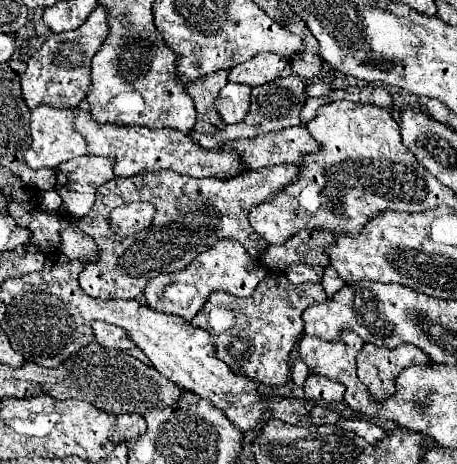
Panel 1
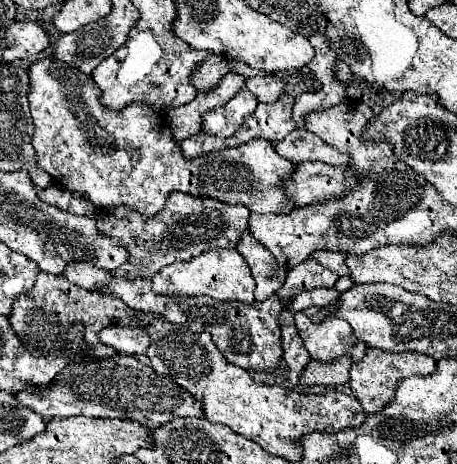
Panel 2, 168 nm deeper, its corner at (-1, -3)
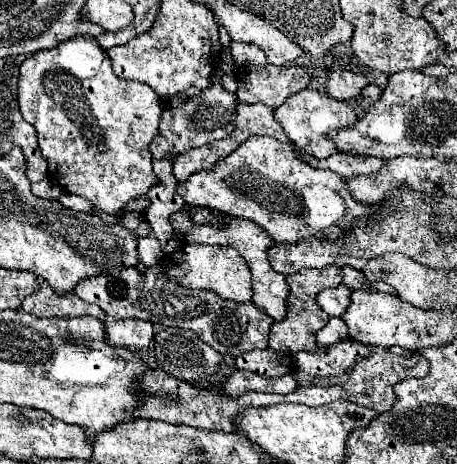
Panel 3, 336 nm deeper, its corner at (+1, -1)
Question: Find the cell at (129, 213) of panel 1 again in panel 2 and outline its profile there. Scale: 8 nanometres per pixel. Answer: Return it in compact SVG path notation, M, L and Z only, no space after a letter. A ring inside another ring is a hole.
M43 57L31 63L27 73L31 81L29 109L35 123L31 143L37 151L39 167L43 167L43 171L47 171L59 185L73 191L75 195L88 196L98 209L126 205L141 215L155 215L165 207L169 193L175 189L231 205L239 203L245 205L251 213L291 213L297 207L287 197L283 187L283 181L295 173L295 163L281 157L271 141L253 139L243 145L187 161L183 159L179 145L171 139L167 121L147 103L131 103L121 111L113 111L99 101L101 91L95 87L95 81L89 75L53 57Z

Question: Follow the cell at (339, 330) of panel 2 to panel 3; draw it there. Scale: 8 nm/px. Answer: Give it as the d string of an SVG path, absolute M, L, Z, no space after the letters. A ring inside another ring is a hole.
M331 317L329 323L317 331L317 345L319 347L329 347L329 345L345 341L345 339L349 339L349 331L347 331L347 325L341 317Z

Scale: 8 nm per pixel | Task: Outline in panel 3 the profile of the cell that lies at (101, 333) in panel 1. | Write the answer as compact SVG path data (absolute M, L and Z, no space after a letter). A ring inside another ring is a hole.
M117 319L105 321L105 339L109 345L127 347L131 351L147 349L153 339L153 323L143 319Z

